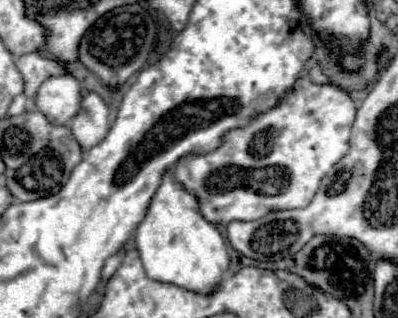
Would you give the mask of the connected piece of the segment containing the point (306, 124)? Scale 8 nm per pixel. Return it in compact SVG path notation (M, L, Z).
M302 77L274 109L258 115L248 127L228 131L224 135L224 143L216 151L180 159L180 163L172 169L172 177L198 199L200 213L214 225L228 225L230 221L256 221L270 211L306 207L318 191L322 177L350 151L348 141L354 117L356 103L346 91L332 85L316 85L310 77Z

